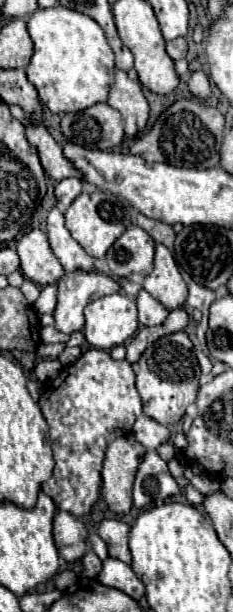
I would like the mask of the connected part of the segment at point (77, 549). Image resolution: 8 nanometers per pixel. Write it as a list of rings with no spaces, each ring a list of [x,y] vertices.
[[[57,510],[53,520],[53,536],[61,558],[77,562],[87,552],[87,526],[65,510]]]

